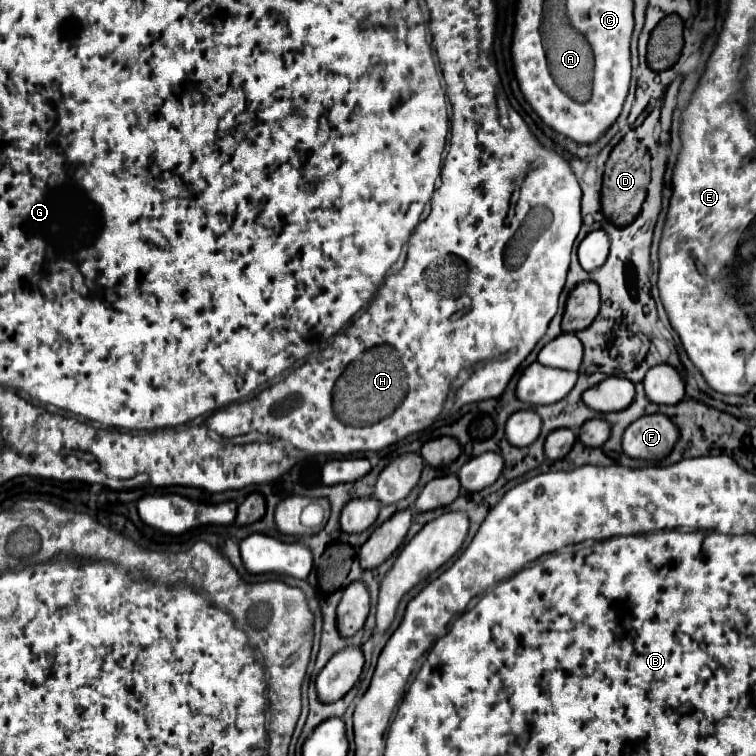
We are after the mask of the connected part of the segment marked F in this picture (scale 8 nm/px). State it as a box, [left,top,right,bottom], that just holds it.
[622,413,678,459]

